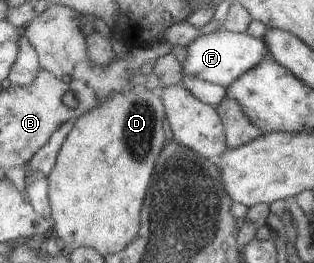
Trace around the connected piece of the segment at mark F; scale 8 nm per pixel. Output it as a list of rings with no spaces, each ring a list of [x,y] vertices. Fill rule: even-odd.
[[[224,26],[211,34],[199,37],[187,49],[189,49],[189,59],[183,65],[184,77],[195,75],[199,79],[221,84],[225,87],[231,87],[247,71],[255,69],[257,63],[261,63],[265,57],[271,56],[267,45],[263,43],[263,38],[257,39],[247,32],[232,32]]]

